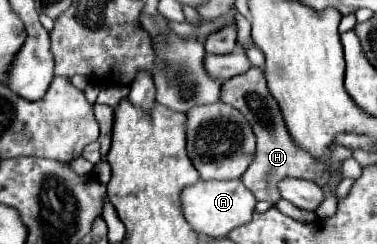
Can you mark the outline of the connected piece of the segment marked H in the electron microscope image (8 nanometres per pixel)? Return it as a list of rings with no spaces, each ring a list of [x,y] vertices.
[[[250,68],[246,74],[226,80],[222,86],[222,102],[240,110],[256,134],[254,162],[248,166],[248,170],[240,178],[244,182],[244,186],[256,196],[256,200],[266,200],[274,206],[280,200],[280,192],[278,192],[280,180],[302,178],[302,180],[316,182],[324,174],[324,164],[294,144],[294,140],[286,128],[286,122],[282,118],[280,106],[274,100],[274,96],[268,92],[266,78],[260,68]]]

